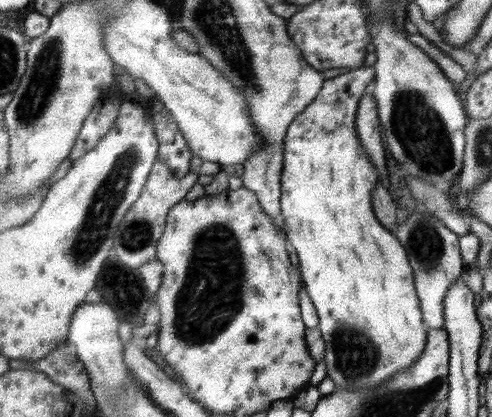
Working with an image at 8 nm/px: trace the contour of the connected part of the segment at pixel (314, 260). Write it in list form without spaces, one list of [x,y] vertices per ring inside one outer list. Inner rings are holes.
[[[362,66],[360,68],[348,71],[331,79],[324,79],[318,96],[308,106],[296,115],[290,126],[287,127],[287,133],[283,142],[283,169],[281,172],[281,212],[284,218],[282,230],[285,232],[285,239],[290,240],[290,244],[296,249],[299,258],[299,273],[301,283],[316,308],[320,332],[325,343],[324,363],[327,368],[327,376],[334,382],[336,388],[345,391],[355,391],[356,388],[370,388],[382,384],[397,372],[408,370],[422,354],[426,345],[427,331],[424,329],[423,316],[420,308],[417,290],[414,284],[412,268],[408,262],[408,255],[401,243],[393,234],[374,216],[372,209],[372,193],[379,180],[377,168],[371,163],[369,156],[366,156],[366,150],[361,145],[356,128],[356,111],[365,88],[372,84],[375,79],[374,67]]]

